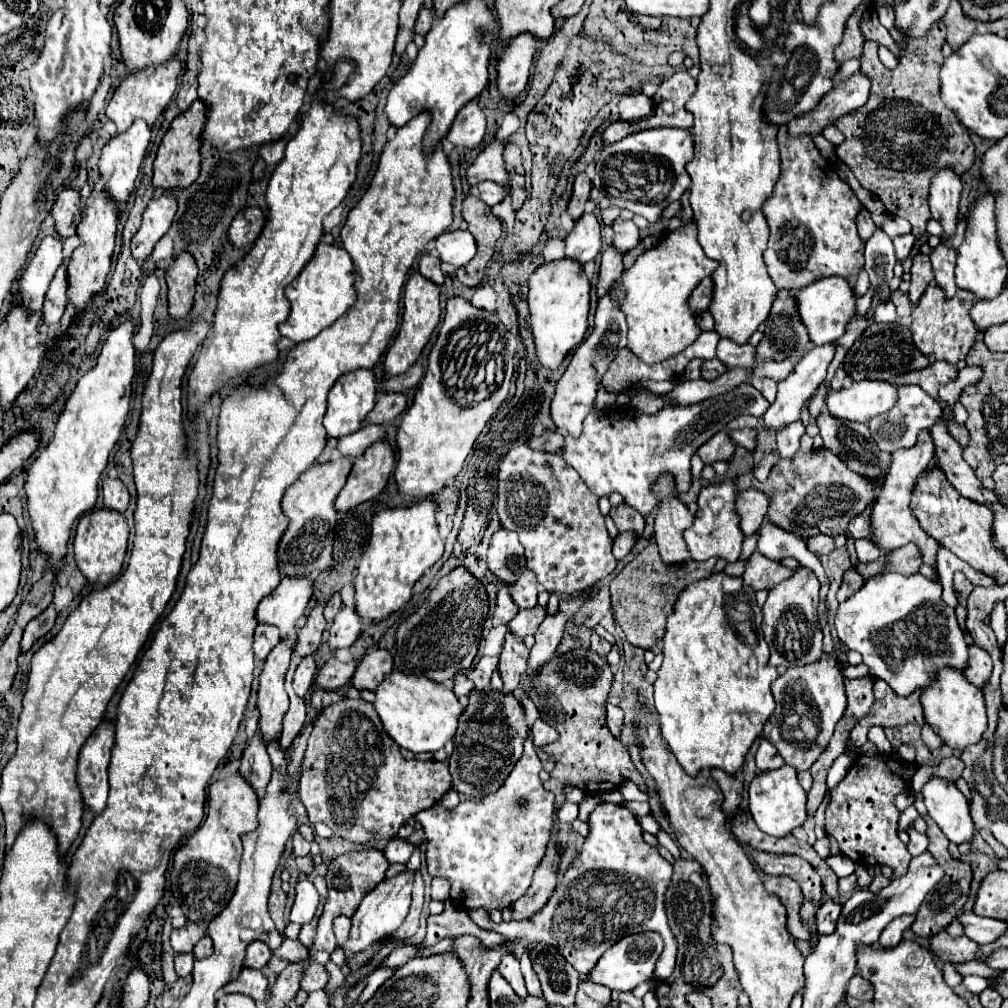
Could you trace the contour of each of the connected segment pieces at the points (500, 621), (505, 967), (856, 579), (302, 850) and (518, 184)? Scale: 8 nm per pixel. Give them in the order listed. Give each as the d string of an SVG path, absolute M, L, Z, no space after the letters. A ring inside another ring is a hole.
M500 587L496 593L496 607L494 607L492 625L506 625L510 621L510 617L514 617L516 613L518 613L518 607L514 605L508 589Z
M506 955L502 957L500 965L498 965L498 971L502 973L502 977L512 985L512 989L520 995L520 997L526 997L528 991L524 987L524 979L522 979L522 973L520 973L520 965L518 965L518 959L514 955Z
M848 569L848 571L844 573L844 581L842 581L842 587L840 587L840 591L838 591L838 601L842 603L842 601L846 601L848 597L852 597L858 589L862 589L864 583L866 583L866 579L864 579L858 571Z
M294 833L292 843L294 843L294 855L296 855L296 857L310 855L310 843L308 843L300 833Z
M514 173L510 177L510 197L512 197L512 207L514 211L518 211L522 207L522 203L526 201L526 191L524 191L524 177Z

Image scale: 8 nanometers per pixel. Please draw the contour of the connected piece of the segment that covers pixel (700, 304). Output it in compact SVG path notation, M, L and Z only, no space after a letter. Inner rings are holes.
M706 277L704 281L698 283L698 287L694 289L694 293L690 293L690 311L694 315L702 313L704 309L708 309L710 299L712 299L712 279Z

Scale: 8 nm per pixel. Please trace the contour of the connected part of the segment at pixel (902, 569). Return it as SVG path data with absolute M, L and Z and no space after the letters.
M914 543L910 545L904 545L900 549L894 549L886 555L886 563L882 567L882 571L876 573L876 577L880 577L882 573L902 573L902 575L912 575L912 573L918 573L922 565L922 559L920 559L920 553L918 553L918 547Z

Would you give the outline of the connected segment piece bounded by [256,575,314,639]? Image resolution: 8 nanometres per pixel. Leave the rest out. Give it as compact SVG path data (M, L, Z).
M282 575L280 585L264 597L258 605L256 619L260 623L270 623L280 629L281 639L294 637L294 623L306 613L306 605L312 597L314 581L306 575L288 577Z

